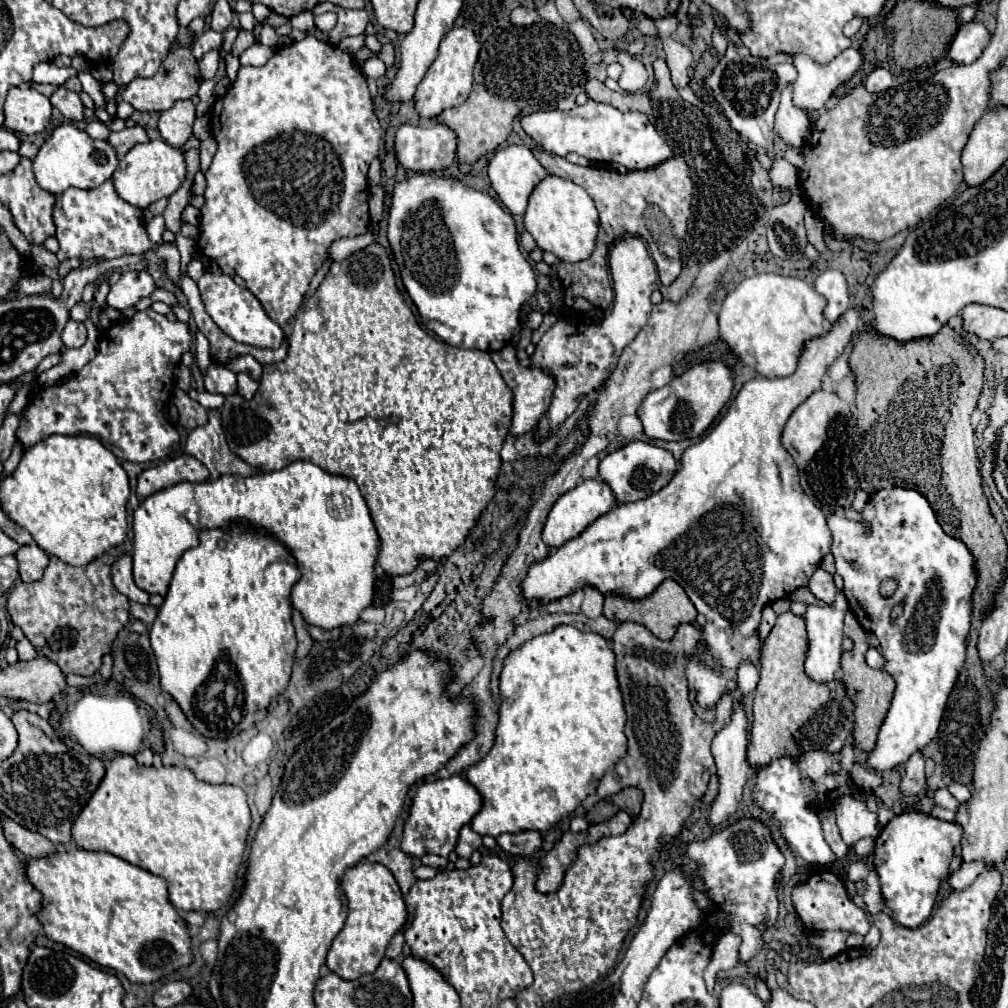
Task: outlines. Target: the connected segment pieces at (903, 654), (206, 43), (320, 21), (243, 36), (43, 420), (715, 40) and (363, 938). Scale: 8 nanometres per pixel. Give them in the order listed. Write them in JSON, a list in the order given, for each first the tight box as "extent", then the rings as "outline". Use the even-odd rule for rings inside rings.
[{"extent":[828,488,976,772],"outline":[[[886,488],[876,492],[868,500],[862,512],[862,520],[870,522],[870,528],[866,528],[862,522],[830,514],[828,528],[834,538],[832,554],[836,558],[836,572],[844,580],[844,594],[854,596],[862,610],[872,618],[862,620],[862,626],[878,636],[880,654],[884,656],[882,670],[888,672],[896,682],[894,698],[880,726],[876,746],[866,760],[868,768],[876,772],[886,772],[896,768],[898,764],[904,764],[916,750],[924,748],[938,732],[942,712],[948,702],[948,694],[966,658],[966,638],[970,632],[970,608],[972,590],[976,584],[976,566],[970,550],[960,540],[944,534],[928,500],[916,490]],[[888,576],[894,576],[898,580],[898,590],[890,598],[884,598],[880,596],[878,586]],[[898,602],[904,602],[904,612],[896,622],[890,622],[890,610]]]},{"extent":[196,30,222,52],"outline":[[[204,30],[200,36],[196,36],[196,42],[202,46],[202,52],[208,50],[218,50],[222,46],[222,34],[214,32],[214,30]]]},{"extent":[316,12,336,30],"outline":[[[326,12],[316,16],[316,26],[320,30],[332,30],[336,26],[336,12]]]},{"extent":[232,30,256,56],"outline":[[[240,30],[238,32],[238,38],[234,40],[234,46],[232,46],[232,54],[234,56],[240,56],[240,52],[244,52],[248,46],[252,46],[256,40],[254,40],[254,32],[252,30]]]},{"extent":[16,308,192,462],"outline":[[[152,308],[136,312],[128,322],[114,324],[100,336],[96,358],[90,360],[82,370],[60,380],[50,388],[40,388],[30,398],[28,406],[24,408],[26,420],[20,422],[20,428],[16,432],[18,440],[22,442],[24,448],[30,448],[32,444],[46,440],[52,434],[66,434],[66,436],[86,434],[102,440],[104,446],[118,448],[120,460],[156,462],[168,458],[178,448],[180,436],[162,414],[162,406],[170,400],[174,390],[174,368],[180,362],[182,354],[186,354],[190,348],[192,348],[192,334],[188,330],[188,324],[178,320],[170,322],[166,320],[166,316],[156,314]]]},{"extent":[712,28,728,56],"outline":[[[718,28],[714,30],[714,36],[712,36],[712,46],[714,46],[714,50],[716,50],[716,54],[718,54],[718,56],[724,56],[724,54],[726,54],[728,40],[726,40],[726,36],[724,36]]]},{"extent":[326,860,408,980],"outline":[[[362,860],[348,868],[344,872],[344,890],[348,898],[348,918],[328,950],[326,966],[342,980],[356,980],[378,968],[388,942],[398,930],[402,930],[408,914],[396,878],[378,862]]]}]

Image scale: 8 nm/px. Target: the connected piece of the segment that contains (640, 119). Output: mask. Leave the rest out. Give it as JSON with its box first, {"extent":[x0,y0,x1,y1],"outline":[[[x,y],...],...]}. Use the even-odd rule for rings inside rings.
{"extent":[520,100,672,170],"outline":[[[588,100],[586,104],[566,112],[534,112],[530,116],[520,118],[520,124],[536,144],[540,144],[546,152],[552,152],[556,156],[576,152],[590,162],[618,162],[628,170],[646,170],[658,166],[660,162],[672,156],[672,150],[644,114],[624,114],[620,110],[614,110],[614,106],[610,104],[594,100]]]}

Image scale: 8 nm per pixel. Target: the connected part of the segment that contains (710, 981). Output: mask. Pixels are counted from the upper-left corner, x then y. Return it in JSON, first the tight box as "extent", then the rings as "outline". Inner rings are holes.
{"extent":[704,934,740,994],"outline":[[[722,934],[716,940],[712,960],[704,970],[704,982],[706,982],[706,988],[710,994],[714,992],[716,974],[720,970],[730,970],[738,964],[738,946],[740,946],[740,936],[736,936],[736,934]]]}

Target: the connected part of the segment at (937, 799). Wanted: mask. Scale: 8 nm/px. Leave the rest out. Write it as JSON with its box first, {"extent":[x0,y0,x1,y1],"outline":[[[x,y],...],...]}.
{"extent":[934,788,958,810],"outline":[[[946,788],[934,790],[934,804],[936,806],[942,806],[946,810],[956,810],[958,808],[958,800]]]}

